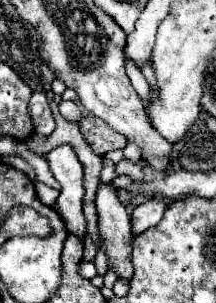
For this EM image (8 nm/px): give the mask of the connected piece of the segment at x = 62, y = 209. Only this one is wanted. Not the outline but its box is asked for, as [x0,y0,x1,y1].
[46,145,87,240]

